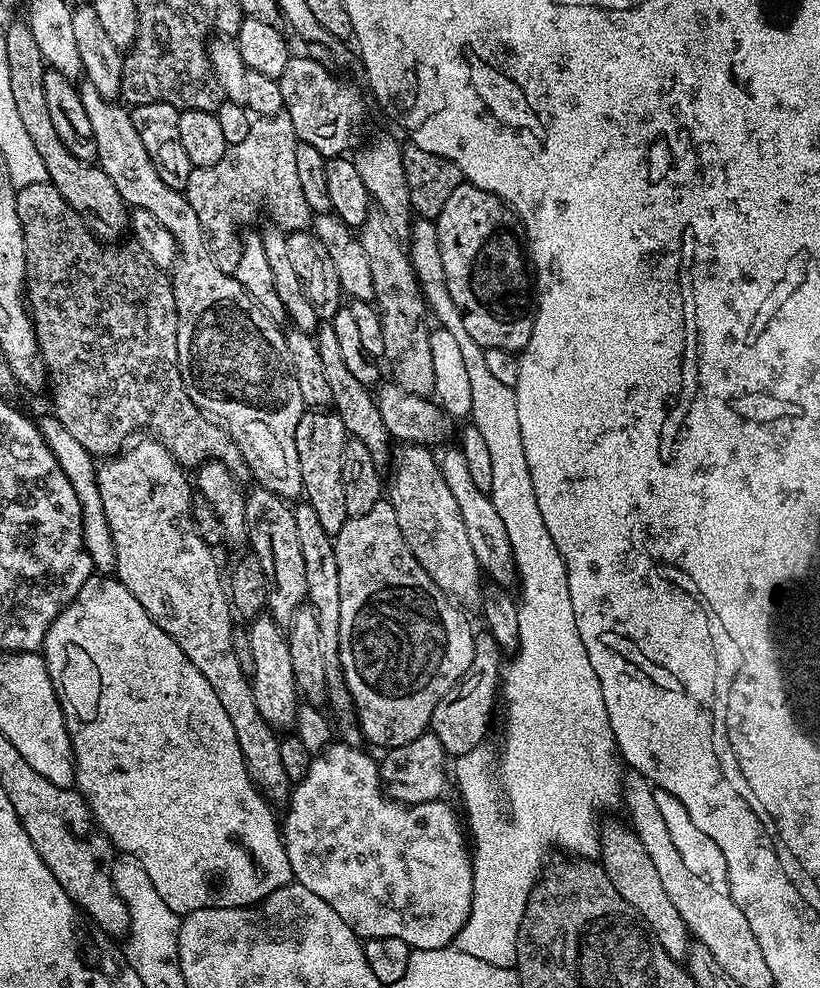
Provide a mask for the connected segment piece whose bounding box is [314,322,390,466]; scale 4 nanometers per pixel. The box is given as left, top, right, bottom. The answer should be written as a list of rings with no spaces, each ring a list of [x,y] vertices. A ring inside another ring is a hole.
[[[331,322],[321,323],[317,327],[314,337],[319,357],[322,358],[323,371],[326,373],[327,383],[330,386],[331,403],[334,405],[336,413],[342,418],[342,426],[346,426],[349,437],[361,440],[365,444],[366,450],[370,450],[370,458],[374,458],[376,465],[384,466],[384,463],[387,460],[389,463],[390,460],[390,448],[388,452],[390,437],[386,430],[386,422],[382,422],[382,414],[378,414],[375,395],[370,391],[369,385],[358,382],[358,378],[354,378],[354,374],[350,374],[338,342],[338,334],[334,334],[334,326]]]

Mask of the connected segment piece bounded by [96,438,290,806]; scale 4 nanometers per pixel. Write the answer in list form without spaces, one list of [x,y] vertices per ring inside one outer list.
[[[155,438],[144,439],[148,440],[140,440],[133,448],[125,447],[119,454],[105,459],[96,470],[98,494],[102,494],[102,510],[110,526],[110,538],[114,538],[114,575],[122,582],[122,586],[126,586],[126,590],[130,590],[130,594],[134,594],[134,598],[138,598],[138,602],[142,602],[142,610],[150,614],[153,622],[162,626],[162,630],[166,630],[166,634],[178,642],[182,654],[186,654],[186,658],[198,666],[202,678],[210,682],[210,690],[218,694],[218,702],[222,702],[222,710],[226,710],[234,726],[238,746],[242,746],[242,758],[262,795],[273,806],[287,805],[290,781],[286,769],[282,767],[281,737],[277,729],[270,727],[258,711],[249,673],[242,670],[234,654],[234,613],[226,591],[226,580],[220,577],[220,568],[212,553],[215,552],[213,545],[202,542],[192,521],[193,481],[184,465],[176,461],[174,454],[170,454],[164,444]]]

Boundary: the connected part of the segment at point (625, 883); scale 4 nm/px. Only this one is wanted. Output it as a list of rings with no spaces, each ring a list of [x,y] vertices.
[[[616,820],[603,821],[600,824],[600,854],[598,862],[606,870],[606,878],[618,890],[620,897],[627,902],[640,919],[652,931],[652,937],[670,954],[670,958],[683,961],[690,947],[690,933],[682,914],[674,907],[674,902],[666,895],[662,886],[662,878],[654,867],[650,854],[646,854],[646,846],[642,846],[640,836],[632,831],[627,823],[619,824]]]

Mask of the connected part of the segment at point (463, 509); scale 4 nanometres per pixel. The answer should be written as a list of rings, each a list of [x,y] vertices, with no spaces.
[[[459,446],[441,447],[436,456],[436,464],[442,470],[442,478],[446,478],[446,486],[450,486],[450,494],[454,494],[454,499],[458,502],[458,510],[462,514],[463,524],[466,525],[466,534],[470,537],[470,547],[474,549],[474,558],[478,558],[480,563],[481,573],[484,573],[495,584],[515,585],[518,580],[516,563],[510,546],[510,538],[506,534],[506,526],[502,518],[498,518],[498,510],[494,510],[491,495],[478,490],[466,466],[466,458],[462,450]]]

